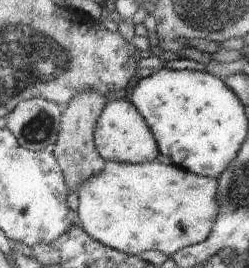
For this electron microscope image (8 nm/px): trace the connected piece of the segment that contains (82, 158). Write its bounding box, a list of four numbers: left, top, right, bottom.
[52,89,105,192]

